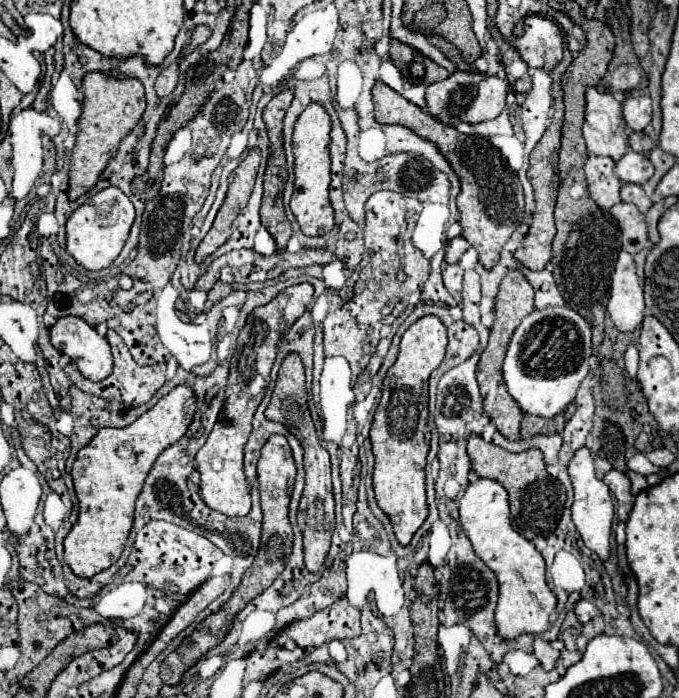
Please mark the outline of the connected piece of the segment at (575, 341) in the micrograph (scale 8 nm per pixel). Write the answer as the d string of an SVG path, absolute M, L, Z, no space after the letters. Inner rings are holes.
M549 306L545 310L533 310L513 332L503 364L503 380L507 392L519 404L521 412L541 418L553 418L561 414L569 406L569 402L573 402L581 380L589 372L589 358L591 358L591 328L575 310L565 306Z

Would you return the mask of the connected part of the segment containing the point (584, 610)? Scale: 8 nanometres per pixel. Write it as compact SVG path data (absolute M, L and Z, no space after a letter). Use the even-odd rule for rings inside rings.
M579 600L579 602L575 604L575 616L577 616L577 620L579 620L581 624L587 624L591 618L599 616L599 610L597 610L591 602Z

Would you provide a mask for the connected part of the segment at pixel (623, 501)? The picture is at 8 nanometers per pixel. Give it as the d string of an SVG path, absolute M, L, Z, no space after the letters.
M611 470L605 478L603 478L603 482L609 486L609 490L611 490L611 494L617 498L617 502L619 502L619 506L617 506L617 516L621 518L621 520L627 520L627 516L629 516L629 510L631 510L631 506L633 506L633 496L631 496L631 482L629 482L629 478L623 474L623 472L619 472L619 470Z

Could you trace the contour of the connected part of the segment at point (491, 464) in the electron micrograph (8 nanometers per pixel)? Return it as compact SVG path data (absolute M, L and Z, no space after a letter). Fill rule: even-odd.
M471 436L467 442L467 454L471 460L471 470L479 478L497 480L509 494L511 506L511 524L513 528L527 540L535 540L535 536L551 536L559 524L565 506L565 492L559 480L553 480L543 462L543 454L537 448L529 448L521 454L511 454L499 448L497 444L489 444L479 436Z

